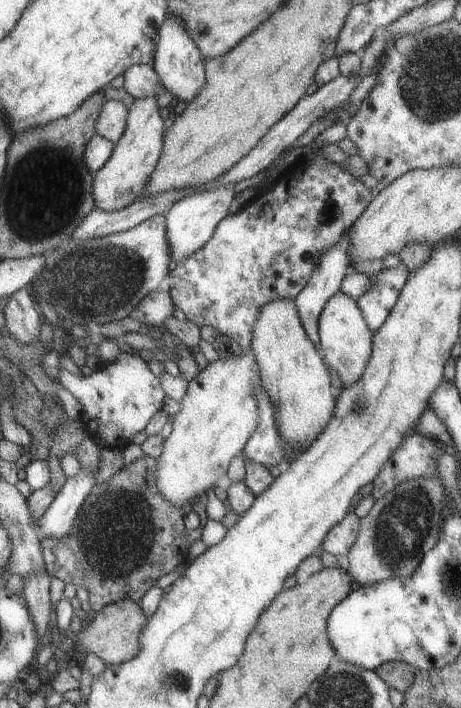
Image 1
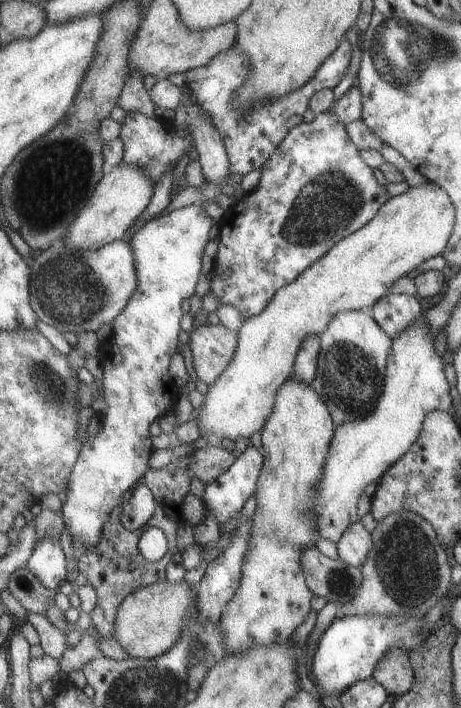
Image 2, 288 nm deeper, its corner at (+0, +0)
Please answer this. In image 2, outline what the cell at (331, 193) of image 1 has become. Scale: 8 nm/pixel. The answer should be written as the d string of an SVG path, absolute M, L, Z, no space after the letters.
M333 108L315 116L313 122L303 122L291 130L285 142L277 148L277 154L265 164L261 184L251 194L237 194L237 200L227 210L225 220L219 226L219 254L209 276L209 296L215 298L219 308L235 306L243 320L257 318L273 298L277 298L277 292L297 282L305 270L325 258L337 242L373 220L387 200L389 194L385 186L377 182L373 168L365 164L361 150L351 140L347 124L333 114Z

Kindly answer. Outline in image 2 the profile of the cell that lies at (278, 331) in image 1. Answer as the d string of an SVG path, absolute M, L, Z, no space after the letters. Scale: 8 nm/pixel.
M293 372L277 390L275 408L269 416L269 422L263 430L263 448L265 448L265 466L259 478L257 488L257 514L255 530L253 530L253 542L251 550L247 554L247 562L243 568L243 582L235 598L229 602L229 606L223 612L223 630L227 634L227 654L243 652L249 646L257 644L283 644L287 642L293 632L305 622L305 618L311 612L311 598L313 592L309 590L305 582L303 568L299 564L299 554L303 546L309 546L317 540L317 534L313 530L313 524L303 516L303 510L311 506L311 490L317 484L317 478L323 474L323 464L327 460L327 450L333 440L333 434L337 430L337 424L333 420L333 412L329 410L329 404L323 400L323 396L317 392L317 388L311 382L303 382L297 378L297 372Z

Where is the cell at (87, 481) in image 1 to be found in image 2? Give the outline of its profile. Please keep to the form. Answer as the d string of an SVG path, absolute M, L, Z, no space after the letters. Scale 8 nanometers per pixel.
M59 536L41 538L27 566L41 578L47 590L59 590L67 580L67 556L59 542Z

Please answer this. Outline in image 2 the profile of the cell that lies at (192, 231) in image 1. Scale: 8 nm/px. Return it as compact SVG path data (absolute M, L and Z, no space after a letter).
M185 206L181 210L175 210L171 214L165 214L161 218L151 220L143 230L137 232L133 238L133 248L137 254L137 268L139 268L139 286L125 308L125 312L111 324L115 330L115 340L111 342L115 352L111 364L105 366L105 420L101 426L101 434L95 438L89 438L87 444L81 450L81 458L71 474L71 486L69 486L69 500L63 506L65 524L71 530L73 536L81 538L85 544L85 550L89 546L95 546L101 538L101 532L105 530L105 524L109 522L113 510L125 506L125 492L137 484L137 480L149 470L149 458L153 456L155 448L151 444L151 424L159 422L159 418L167 416L175 410L179 402L179 388L175 382L171 382L169 376L169 364L177 352L177 342L181 340L181 318L183 318L183 302L193 300L193 294L199 284L201 276L201 264L203 264L203 252L205 246L211 240L211 228L217 222L213 216L201 206Z

